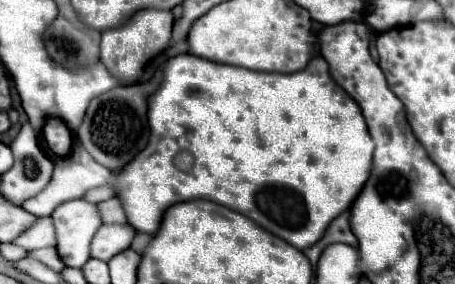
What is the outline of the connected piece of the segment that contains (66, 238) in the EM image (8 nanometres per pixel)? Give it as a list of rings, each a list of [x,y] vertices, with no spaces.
[[[70,200],[52,212],[56,228],[56,252],[68,268],[82,268],[90,258],[90,240],[98,226],[100,214],[94,204]]]

